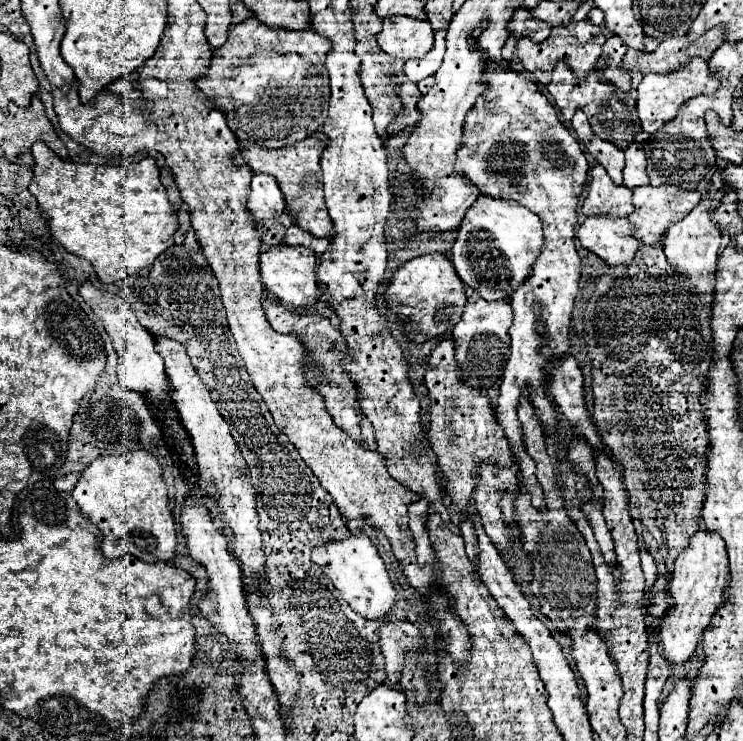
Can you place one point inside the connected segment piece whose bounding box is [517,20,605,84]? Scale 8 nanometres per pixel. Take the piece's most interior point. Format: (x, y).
(579, 44)

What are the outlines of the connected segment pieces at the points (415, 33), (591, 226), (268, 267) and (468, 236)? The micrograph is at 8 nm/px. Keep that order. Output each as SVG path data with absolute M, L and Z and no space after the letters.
M385 18L383 30L377 36L377 42L383 52L387 52L393 58L409 60L409 58L423 58L431 48L435 40L435 30L429 20L413 20L413 18Z
M585 218L577 228L577 238L607 266L631 264L641 244L631 236L631 224L621 218Z
M279 244L259 256L259 272L261 272L261 282L269 290L269 294L277 300L281 300L287 306L299 308L299 306L309 306L317 302L317 280L315 280L315 266L317 258L309 248L301 246L287 246Z
M479 196L477 202L469 208L469 214L465 216L465 222L461 222L459 236L453 244L453 266L463 280L463 284L471 286L481 294L485 300L509 300L513 290L529 276L529 270L533 268L533 258L537 258L537 250L541 250L541 220L527 210L525 206L513 202L513 200L501 200L501 198L489 198Z

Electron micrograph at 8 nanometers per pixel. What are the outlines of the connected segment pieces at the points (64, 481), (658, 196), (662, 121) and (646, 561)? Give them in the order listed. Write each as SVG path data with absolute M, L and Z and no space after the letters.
M67 474L67 476L63 476L63 478L57 478L57 480L55 480L55 488L57 488L57 490L71 492L71 490L75 488L77 478L79 478L79 474Z
M641 186L637 190L633 190L633 206L635 206L635 212L627 218L635 230L637 230L637 238L643 242L643 244L657 244L669 230L671 222L675 220L681 220L685 218L699 202L701 202L703 194L701 192L685 192L681 188L675 188L675 186Z
M693 58L683 70L673 74L647 74L643 76L639 88L637 88L637 112L643 124L643 130L647 134L657 132L661 126L665 126L669 120L675 118L677 110L693 96L699 94L713 94L719 86L719 80L715 80L709 74L709 66L703 58Z
M641 550L641 566L643 566L643 572L645 572L645 596L649 600L651 596L651 588L657 580L657 570L655 570L655 562L653 562L653 556L645 550Z

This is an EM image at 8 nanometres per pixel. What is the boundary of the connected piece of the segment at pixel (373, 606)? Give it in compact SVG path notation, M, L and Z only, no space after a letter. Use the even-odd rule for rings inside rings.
M351 534L343 542L319 546L317 558L313 558L313 562L317 562L317 566L325 572L325 576L329 576L333 586L341 592L343 600L363 618L379 620L393 610L397 602L397 592L393 588L393 582L387 574L381 556L377 554L375 546L369 542L369 538L365 538L365 534L359 536Z

